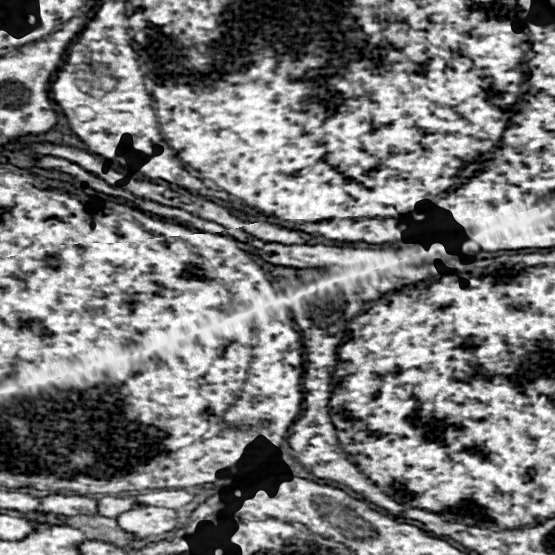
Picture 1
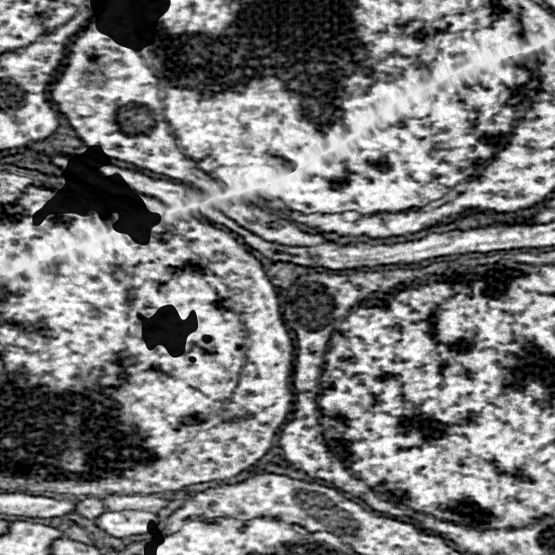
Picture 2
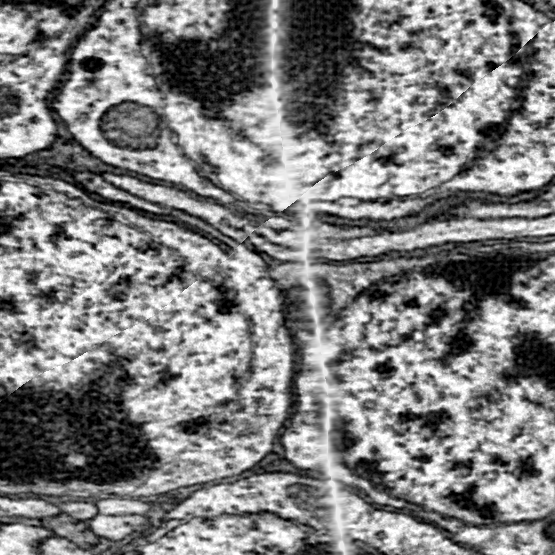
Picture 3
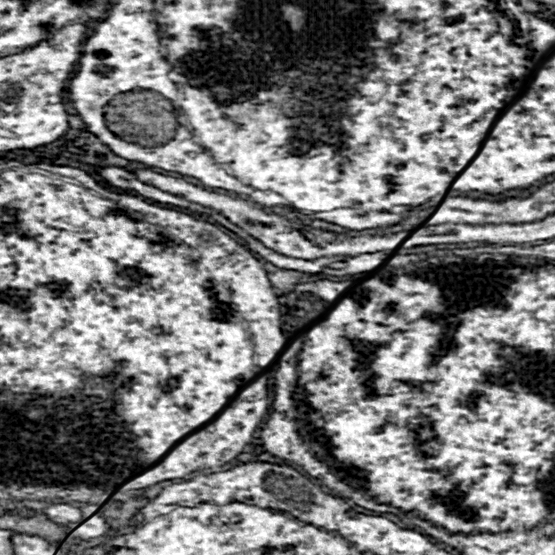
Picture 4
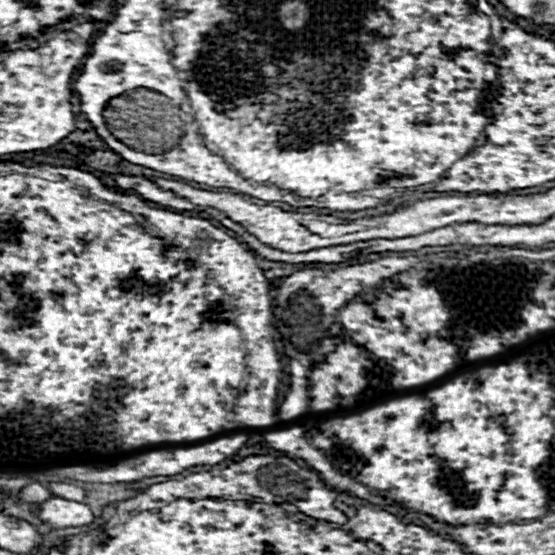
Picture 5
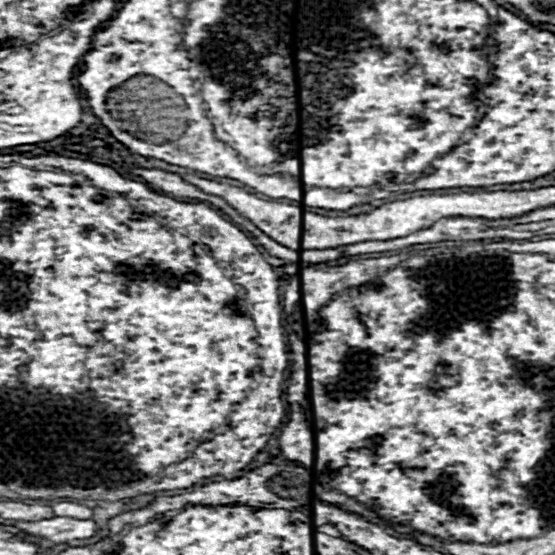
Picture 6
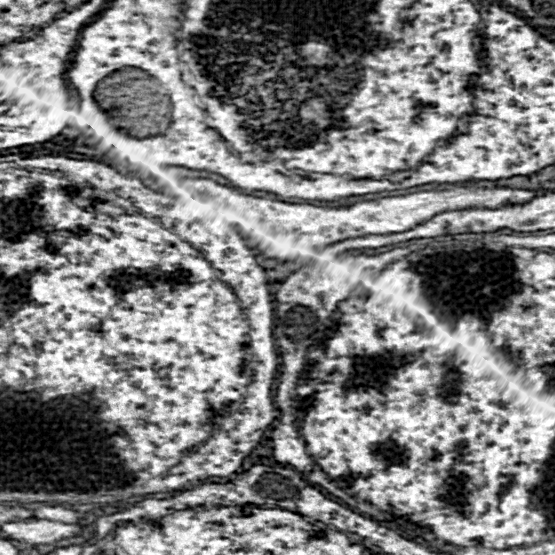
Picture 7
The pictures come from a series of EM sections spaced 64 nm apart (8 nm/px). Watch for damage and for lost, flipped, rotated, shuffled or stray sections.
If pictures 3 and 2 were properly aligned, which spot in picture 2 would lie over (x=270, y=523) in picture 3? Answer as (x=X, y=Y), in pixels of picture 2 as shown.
(x=266, y=522)

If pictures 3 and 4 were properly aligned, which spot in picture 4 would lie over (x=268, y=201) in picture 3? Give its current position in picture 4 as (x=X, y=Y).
(x=281, y=196)

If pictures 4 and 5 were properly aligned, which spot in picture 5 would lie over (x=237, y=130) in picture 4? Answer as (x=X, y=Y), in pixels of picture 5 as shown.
(x=238, y=132)

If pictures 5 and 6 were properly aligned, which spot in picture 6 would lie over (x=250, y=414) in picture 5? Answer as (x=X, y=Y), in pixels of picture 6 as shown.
(x=263, y=398)

